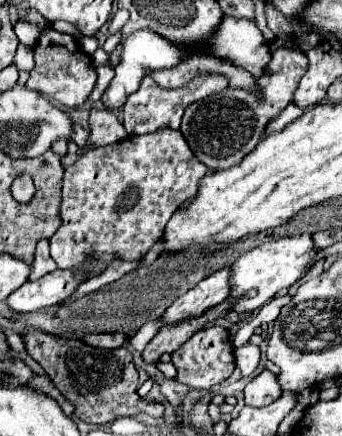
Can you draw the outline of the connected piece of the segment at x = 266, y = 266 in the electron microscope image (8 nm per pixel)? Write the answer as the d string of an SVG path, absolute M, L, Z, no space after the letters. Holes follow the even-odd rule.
M302 233L302 235L292 235L292 237L282 237L278 241L262 243L260 247L244 253L232 263L230 271L230 297L234 299L232 307L234 311L254 311L268 303L280 289L292 287L300 277L306 265L312 261L316 255L314 245L312 245L312 235ZM256 289L254 297L246 297L246 291Z

